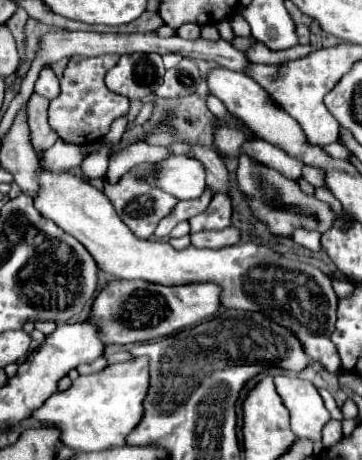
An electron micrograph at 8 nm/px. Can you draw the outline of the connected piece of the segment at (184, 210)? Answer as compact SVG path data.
M207 187L207 191L205 191L199 199L193 199L193 201L179 201L179 203L175 205L175 209L157 225L155 237L157 237L157 239L165 239L177 223L187 221L187 219L191 219L193 215L203 213L203 211L207 209L207 205L211 203L213 193L215 193L215 191L211 191L211 187Z

